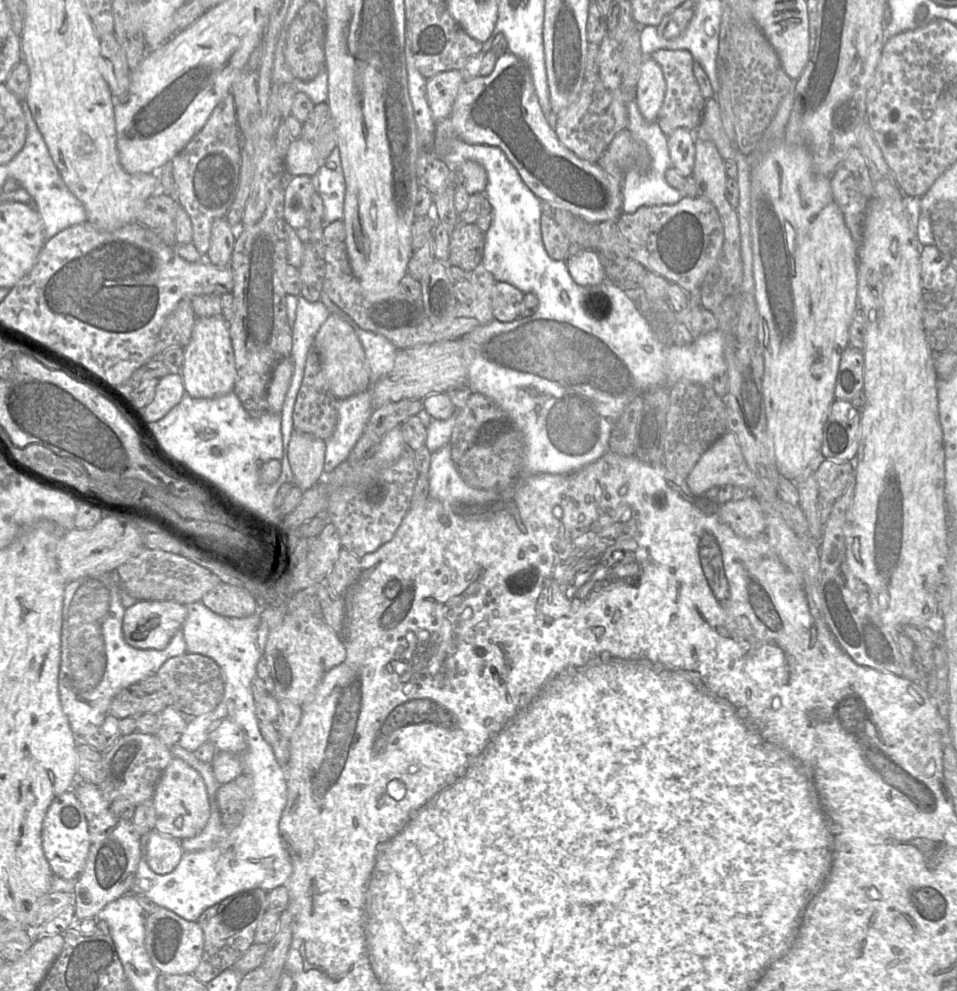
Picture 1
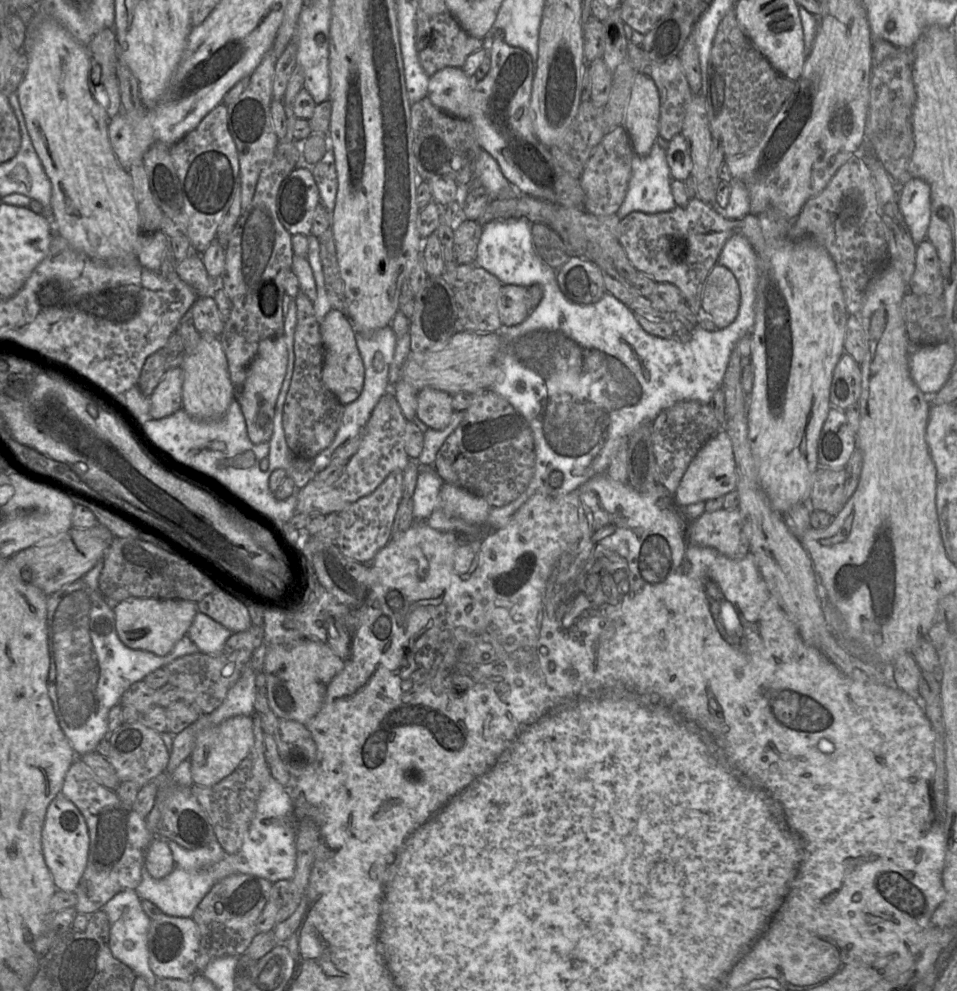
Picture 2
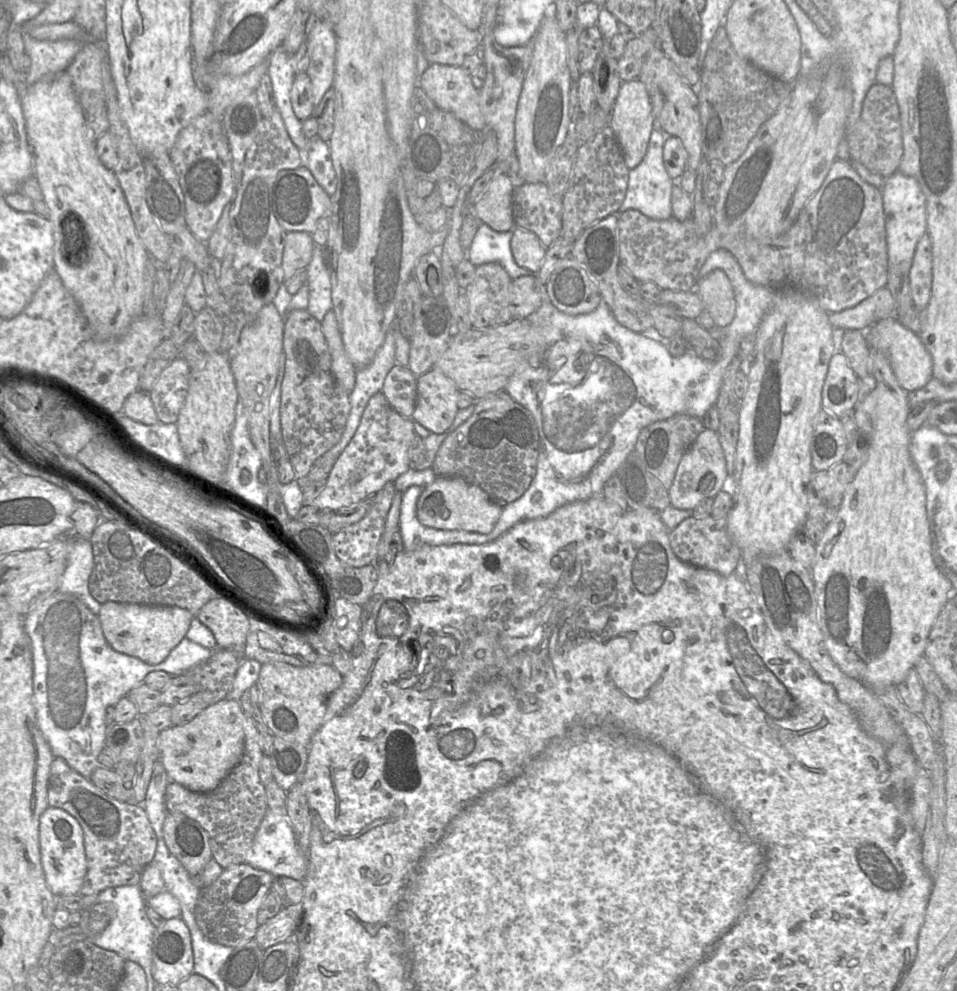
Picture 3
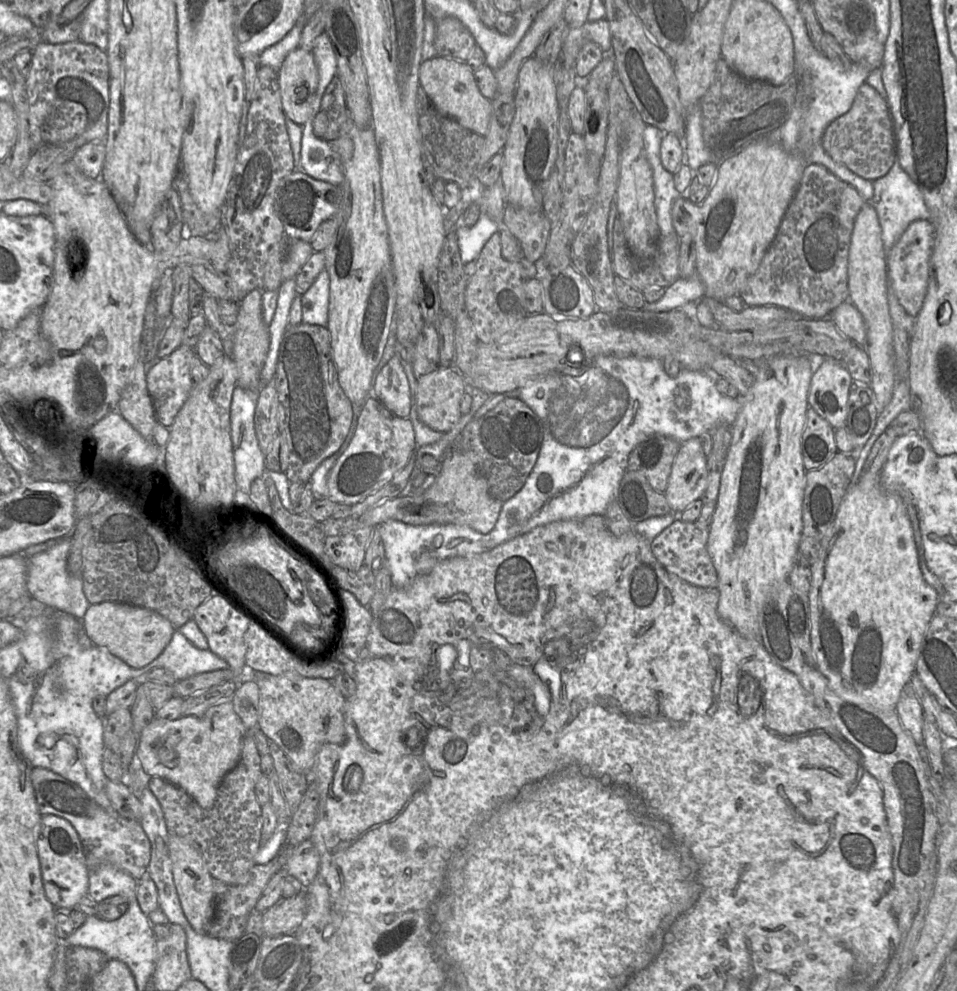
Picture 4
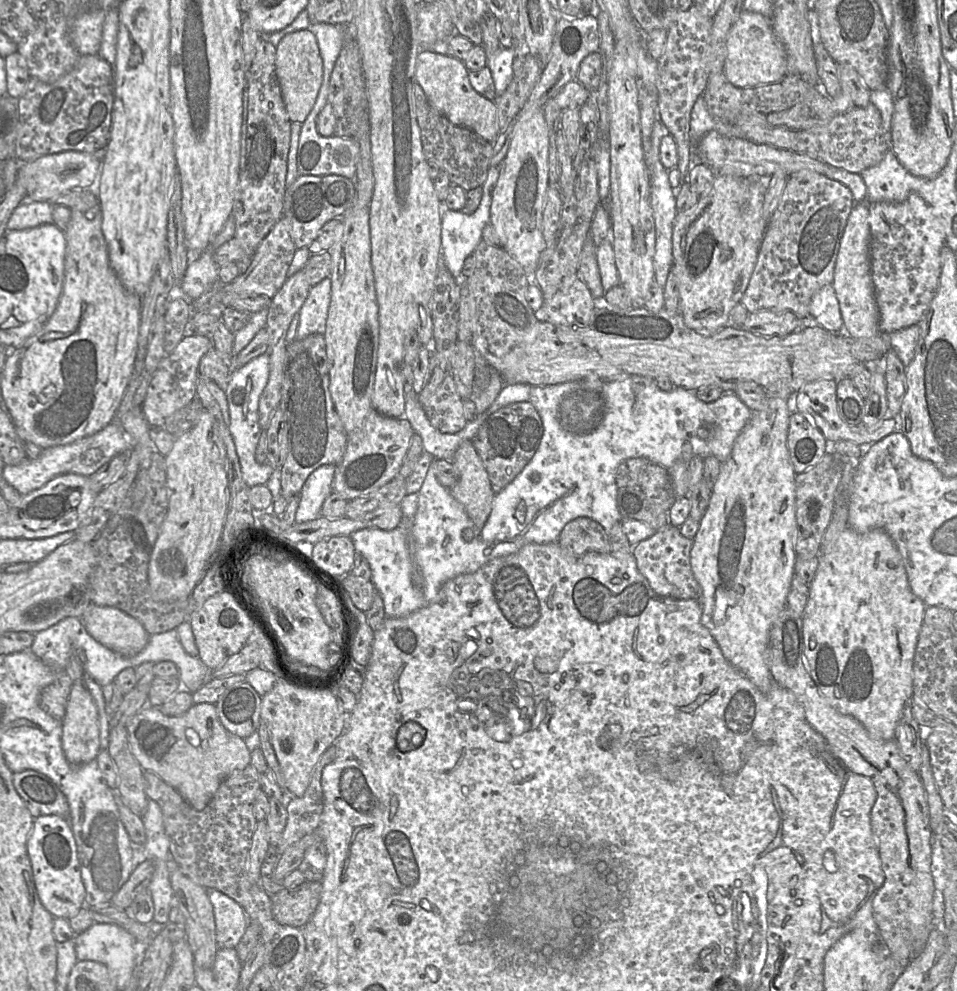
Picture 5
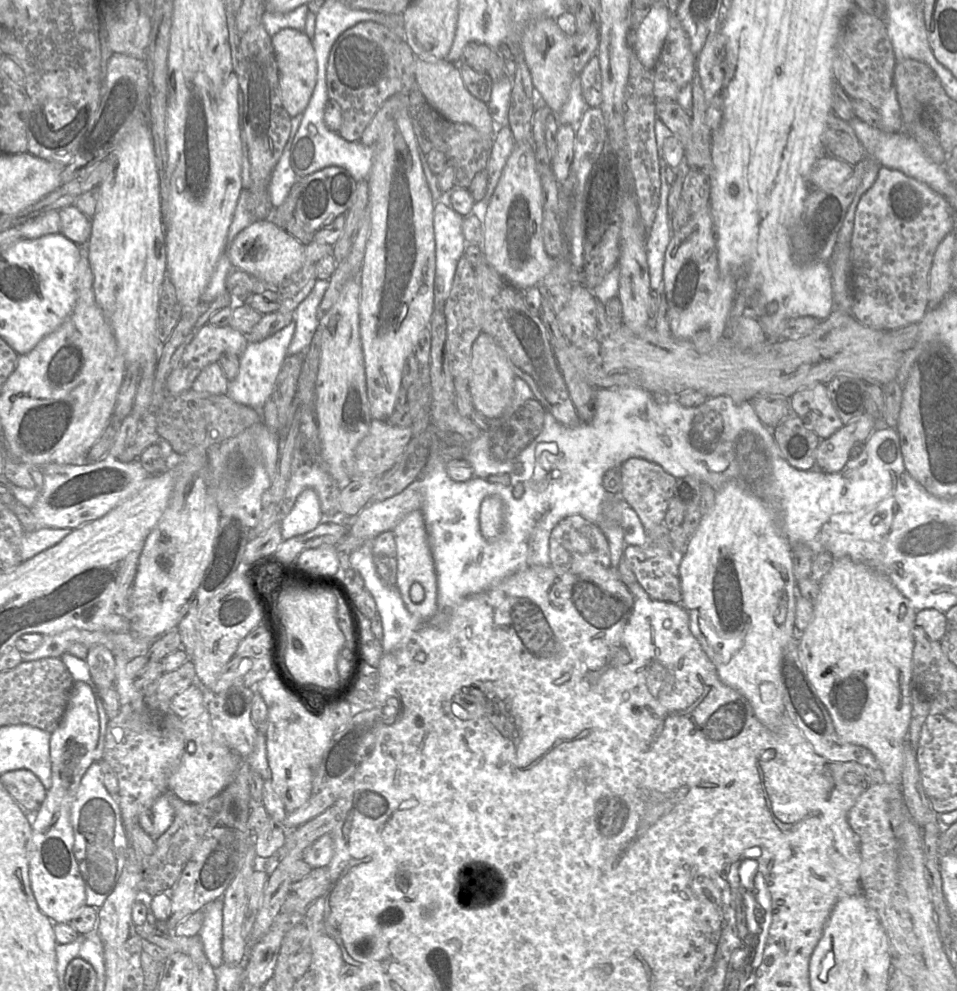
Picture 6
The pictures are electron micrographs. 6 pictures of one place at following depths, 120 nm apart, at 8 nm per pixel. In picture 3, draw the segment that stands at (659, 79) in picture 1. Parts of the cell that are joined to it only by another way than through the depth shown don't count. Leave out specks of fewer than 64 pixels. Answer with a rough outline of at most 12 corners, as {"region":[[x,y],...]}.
{"region":[[622,82],[609,126],[627,167],[647,152],[654,129],[644,83]]}

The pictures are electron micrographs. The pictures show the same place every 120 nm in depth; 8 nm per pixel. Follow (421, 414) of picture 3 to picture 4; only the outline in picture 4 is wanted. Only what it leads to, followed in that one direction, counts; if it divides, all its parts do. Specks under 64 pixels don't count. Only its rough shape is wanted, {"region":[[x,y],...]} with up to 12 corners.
{"region":[[453,366],[417,380],[418,418],[446,433],[462,416],[467,383]]}

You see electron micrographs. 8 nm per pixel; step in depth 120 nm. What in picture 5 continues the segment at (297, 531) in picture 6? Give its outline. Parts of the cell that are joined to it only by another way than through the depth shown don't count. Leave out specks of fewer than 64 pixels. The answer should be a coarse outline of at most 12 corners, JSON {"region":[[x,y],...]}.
{"region":[[322,465],[300,491],[296,523],[321,515],[336,467]]}

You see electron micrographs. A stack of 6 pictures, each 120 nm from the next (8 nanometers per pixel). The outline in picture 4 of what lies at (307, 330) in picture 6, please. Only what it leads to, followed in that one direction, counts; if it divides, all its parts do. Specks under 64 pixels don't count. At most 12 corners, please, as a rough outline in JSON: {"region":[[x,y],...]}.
{"region":[[322,270],[301,295],[302,322],[328,327],[330,278]]}

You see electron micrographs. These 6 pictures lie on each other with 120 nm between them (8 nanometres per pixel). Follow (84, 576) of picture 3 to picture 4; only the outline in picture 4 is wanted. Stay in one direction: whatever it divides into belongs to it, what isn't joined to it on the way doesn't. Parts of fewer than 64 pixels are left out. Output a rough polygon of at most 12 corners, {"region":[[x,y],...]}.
{"region":[[70,537],[27,558],[27,590],[82,620],[90,606],[68,571]]}

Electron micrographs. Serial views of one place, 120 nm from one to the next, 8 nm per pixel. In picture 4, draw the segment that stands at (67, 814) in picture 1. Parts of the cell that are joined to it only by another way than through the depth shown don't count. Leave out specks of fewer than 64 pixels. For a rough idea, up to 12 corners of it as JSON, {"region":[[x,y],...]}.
{"region":[[41,817],[43,887],[57,910],[87,894],[89,869],[74,827]]}

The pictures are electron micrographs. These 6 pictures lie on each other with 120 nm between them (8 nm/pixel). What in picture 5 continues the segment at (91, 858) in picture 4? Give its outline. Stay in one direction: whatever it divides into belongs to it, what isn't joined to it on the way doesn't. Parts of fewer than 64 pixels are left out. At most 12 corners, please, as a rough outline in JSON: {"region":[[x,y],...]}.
{"region":[[15,773],[13,784],[34,818],[69,819],[66,796],[46,775]]}

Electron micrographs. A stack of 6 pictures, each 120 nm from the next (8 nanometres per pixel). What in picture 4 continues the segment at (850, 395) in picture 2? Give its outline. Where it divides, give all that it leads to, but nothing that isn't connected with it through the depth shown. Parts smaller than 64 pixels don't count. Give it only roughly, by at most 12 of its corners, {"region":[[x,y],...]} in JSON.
{"region":[[825,358],[813,372],[808,405],[833,429],[846,427],[854,380]]}

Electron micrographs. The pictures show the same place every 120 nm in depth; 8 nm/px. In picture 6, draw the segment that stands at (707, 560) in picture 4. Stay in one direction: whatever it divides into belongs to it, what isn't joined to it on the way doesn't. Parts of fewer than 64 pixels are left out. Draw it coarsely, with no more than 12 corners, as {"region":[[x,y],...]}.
{"region":[[672,543],[626,545],[623,556],[652,599],[681,604],[684,555]]}

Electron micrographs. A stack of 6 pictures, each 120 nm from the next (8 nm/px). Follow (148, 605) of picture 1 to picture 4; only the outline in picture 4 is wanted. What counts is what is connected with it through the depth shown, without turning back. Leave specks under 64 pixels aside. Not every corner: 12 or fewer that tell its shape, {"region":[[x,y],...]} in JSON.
{"region":[[90,604],[93,644],[134,669],[155,660],[175,631],[159,613]]}

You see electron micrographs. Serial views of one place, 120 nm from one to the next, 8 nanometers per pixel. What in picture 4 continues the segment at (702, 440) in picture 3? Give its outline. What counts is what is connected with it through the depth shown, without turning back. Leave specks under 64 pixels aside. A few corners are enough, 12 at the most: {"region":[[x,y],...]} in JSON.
{"region":[[701,437],[681,443],[664,492],[672,513],[702,497]]}

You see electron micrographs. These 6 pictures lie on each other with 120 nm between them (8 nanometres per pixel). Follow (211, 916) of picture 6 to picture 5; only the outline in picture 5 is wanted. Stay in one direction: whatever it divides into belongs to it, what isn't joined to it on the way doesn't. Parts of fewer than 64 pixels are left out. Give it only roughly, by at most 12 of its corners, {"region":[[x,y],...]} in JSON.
{"region":[[207,892],[218,948],[235,948],[252,920],[232,898]]}

